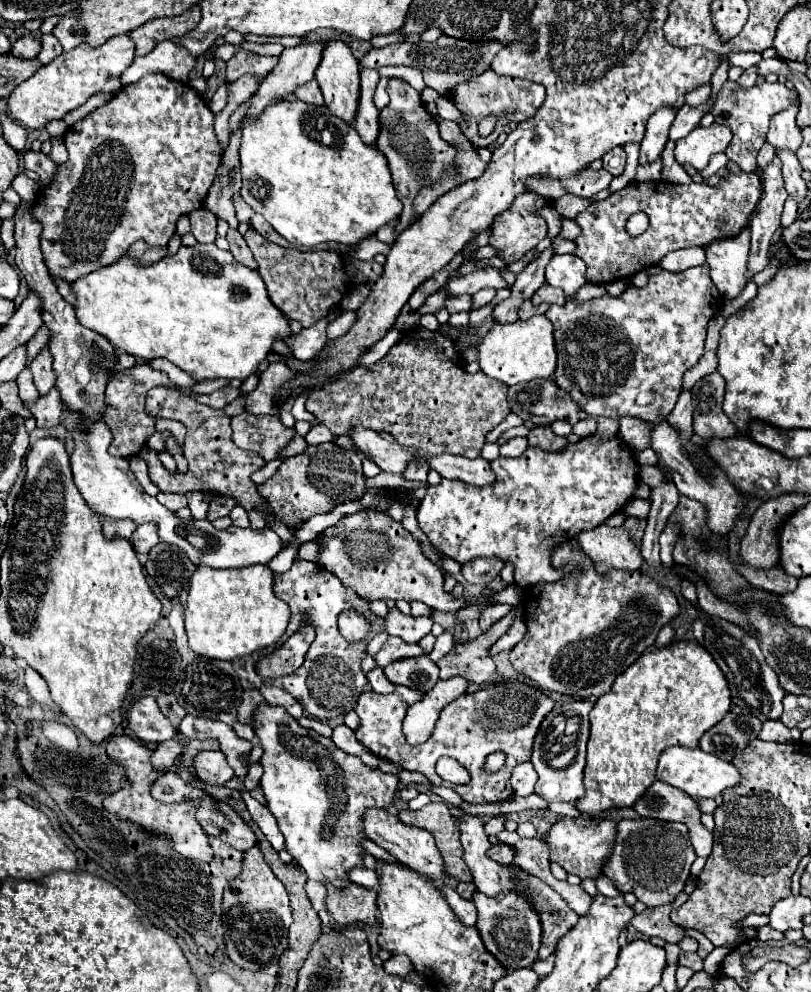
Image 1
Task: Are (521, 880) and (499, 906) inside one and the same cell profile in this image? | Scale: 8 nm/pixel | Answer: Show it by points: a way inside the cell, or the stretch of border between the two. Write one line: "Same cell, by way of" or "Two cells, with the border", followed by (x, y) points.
Two cells, with the border (477, 892), (485, 893), (485, 896), (493, 898), (504, 893), (513, 893), (515, 896), (525, 897), (525, 900), (529, 901), (529, 906), (533, 910)

